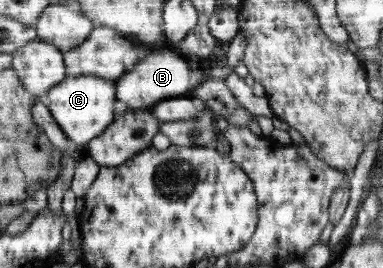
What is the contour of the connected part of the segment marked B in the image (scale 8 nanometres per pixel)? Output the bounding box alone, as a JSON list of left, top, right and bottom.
[117,49,191,111]

